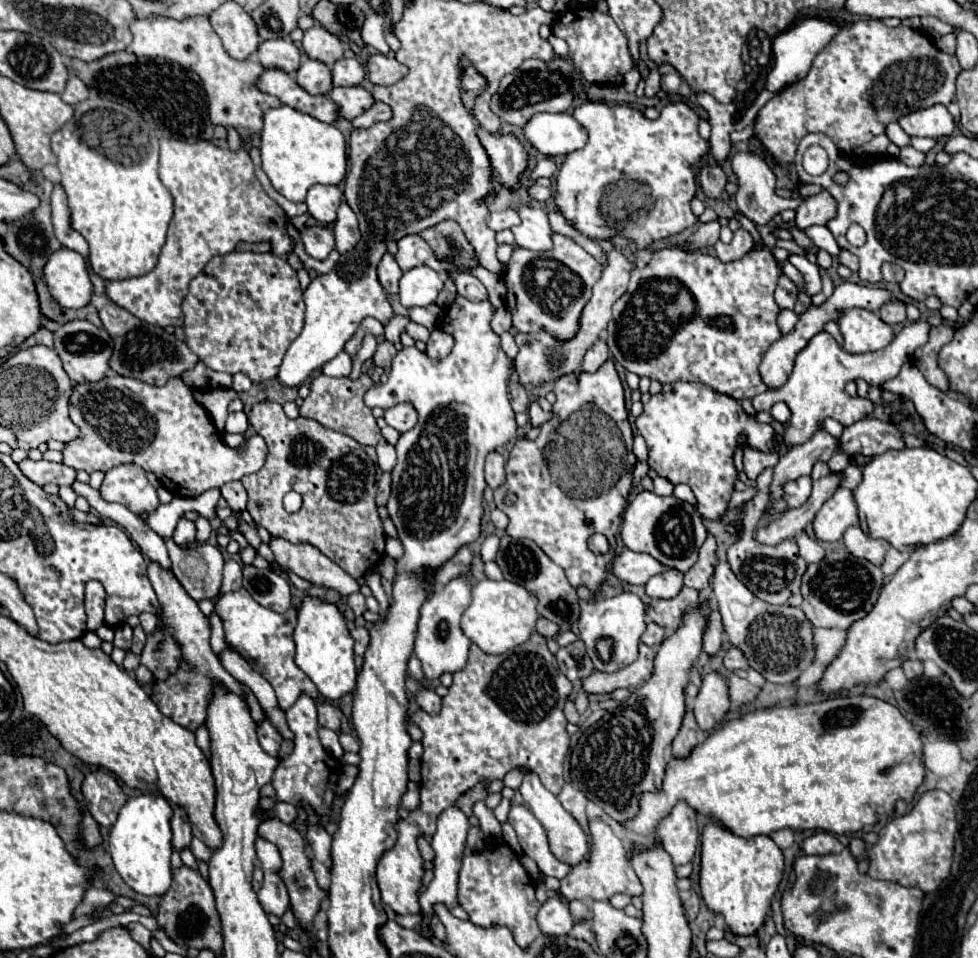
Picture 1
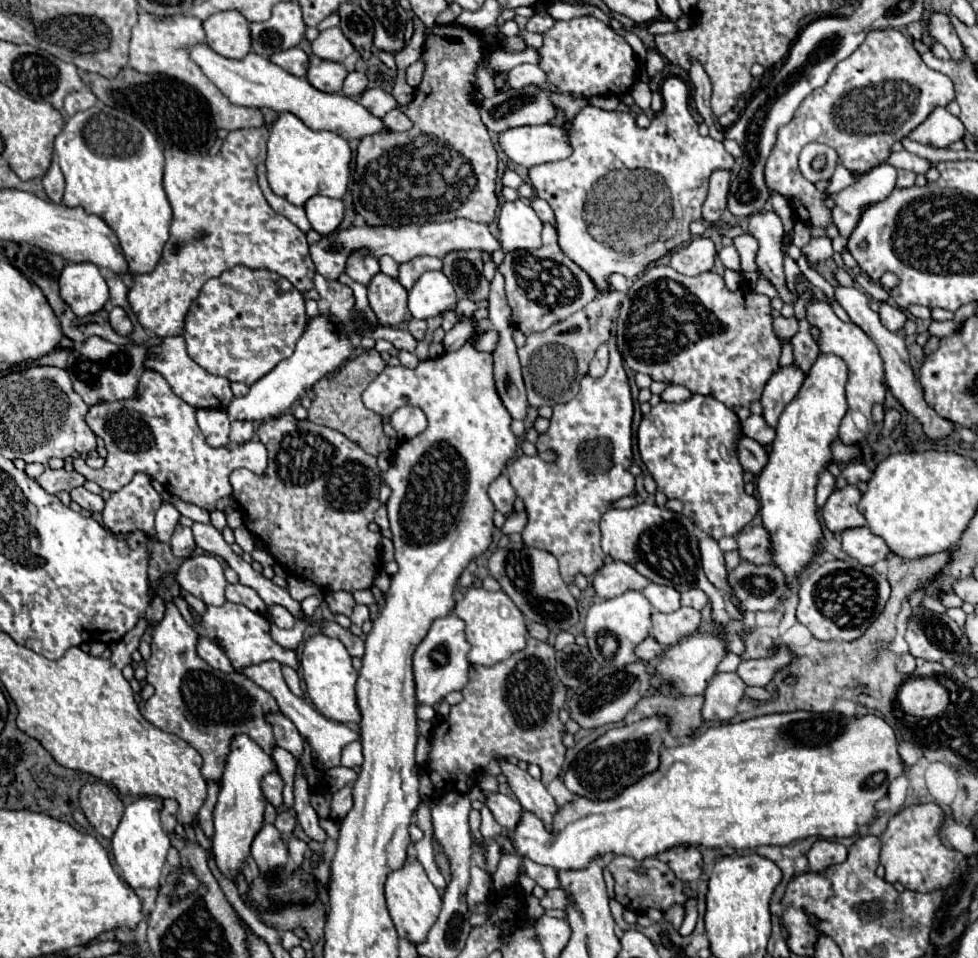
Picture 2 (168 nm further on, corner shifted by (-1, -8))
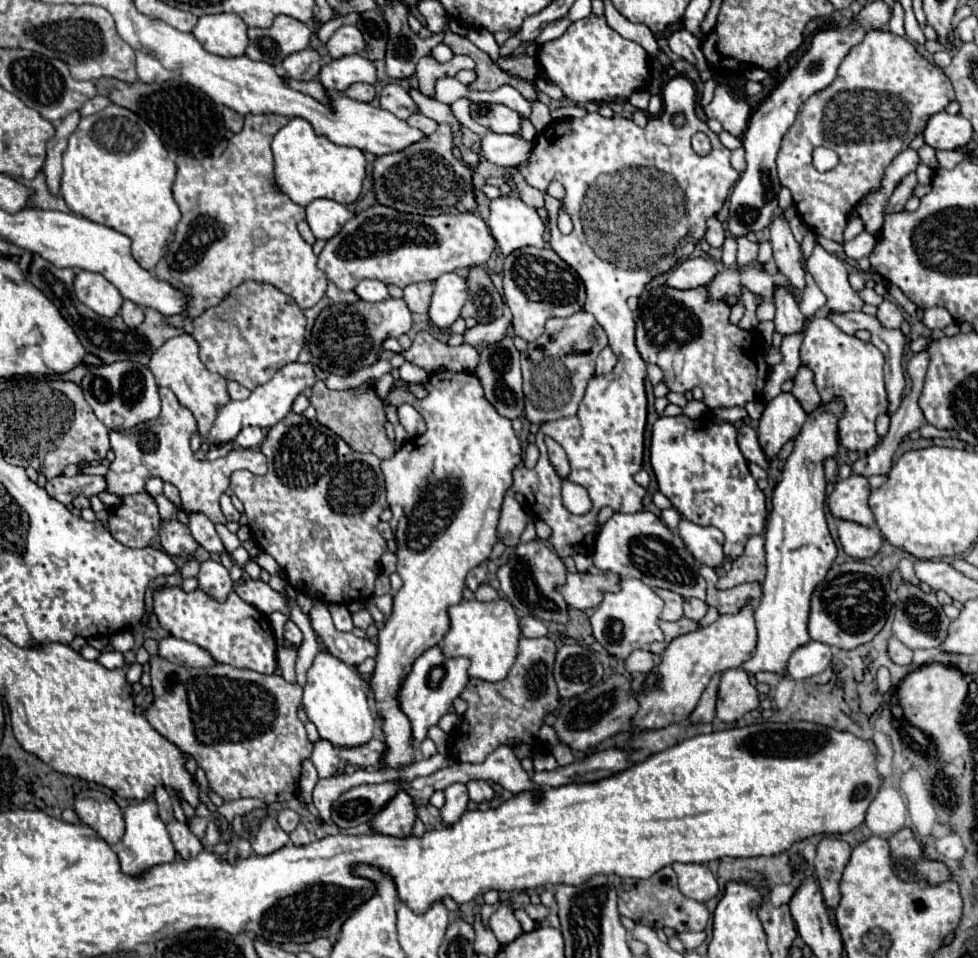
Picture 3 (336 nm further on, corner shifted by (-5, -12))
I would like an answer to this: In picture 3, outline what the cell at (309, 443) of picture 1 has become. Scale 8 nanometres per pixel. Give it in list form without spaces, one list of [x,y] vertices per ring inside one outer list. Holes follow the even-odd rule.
[[[293,412],[269,430],[261,444],[261,452],[269,462],[269,472],[265,476],[255,476],[247,470],[231,474],[231,490],[245,506],[253,540],[263,552],[277,560],[285,578],[297,592],[327,604],[369,600],[381,572],[381,556],[387,552],[387,542],[377,530],[379,516],[387,506],[383,474],[379,468],[381,460],[373,454],[355,452],[329,428],[315,420],[309,422]]]

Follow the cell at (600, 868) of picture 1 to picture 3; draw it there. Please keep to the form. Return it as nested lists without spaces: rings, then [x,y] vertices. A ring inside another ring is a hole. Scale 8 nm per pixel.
[[[527,904],[523,910],[525,910],[533,920],[543,920],[543,918],[551,912],[547,906],[541,906],[541,904],[537,904],[537,906],[535,906],[535,904]]]

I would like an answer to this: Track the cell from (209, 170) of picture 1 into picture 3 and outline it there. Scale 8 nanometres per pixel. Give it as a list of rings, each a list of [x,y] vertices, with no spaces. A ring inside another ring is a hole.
[[[247,114],[243,130],[229,140],[227,150],[219,158],[207,156],[197,160],[191,156],[177,156],[173,198],[181,210],[181,222],[177,226],[173,244],[155,266],[153,274],[159,280],[165,280],[173,288],[181,290],[181,294],[185,294],[187,308],[185,314],[165,316],[165,324],[173,328],[185,328],[193,318],[197,318],[203,310],[219,304],[229,290],[237,288],[245,280],[273,284],[291,296],[303,310],[317,304],[325,296],[327,278],[317,268],[317,256],[313,254],[311,246],[301,238],[297,230],[297,224],[305,220],[305,208],[291,202],[287,194],[273,190],[271,140],[287,122],[289,118],[277,114]]]

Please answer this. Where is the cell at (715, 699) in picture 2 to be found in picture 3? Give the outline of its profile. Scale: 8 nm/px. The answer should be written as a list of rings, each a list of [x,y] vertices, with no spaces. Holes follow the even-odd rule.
[[[741,668],[725,670],[721,674],[717,694],[717,718],[725,724],[737,722],[745,712],[759,708],[759,692],[749,682],[749,674]]]

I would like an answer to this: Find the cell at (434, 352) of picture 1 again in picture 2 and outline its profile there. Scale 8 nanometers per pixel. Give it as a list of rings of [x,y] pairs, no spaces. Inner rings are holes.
[[[461,320],[461,322],[457,322],[457,324],[445,334],[443,346],[445,346],[447,352],[455,352],[455,350],[459,350],[463,344],[467,344],[475,334],[477,334],[475,324],[469,322],[469,320]]]

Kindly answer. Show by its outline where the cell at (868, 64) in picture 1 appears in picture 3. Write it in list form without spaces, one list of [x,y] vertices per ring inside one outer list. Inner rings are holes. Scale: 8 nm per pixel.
[[[885,30],[869,32],[841,62],[833,84],[799,108],[795,124],[783,138],[777,156],[779,182],[791,190],[803,222],[817,236],[843,244],[849,210],[879,186],[889,162],[907,150],[909,142],[925,130],[927,120],[945,110],[953,98],[949,78],[925,60],[911,40]],[[817,146],[837,152],[837,168],[821,174],[811,166],[811,152]]]

